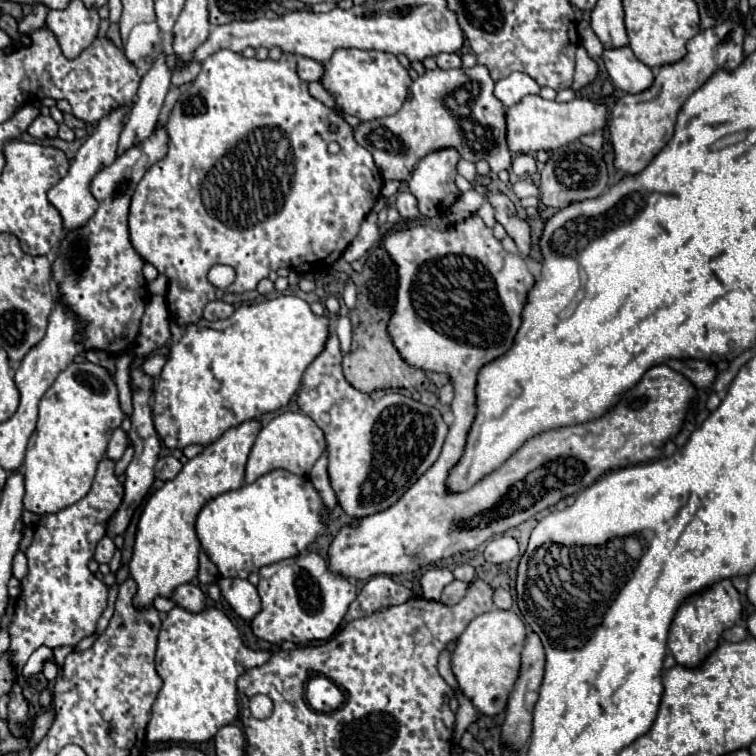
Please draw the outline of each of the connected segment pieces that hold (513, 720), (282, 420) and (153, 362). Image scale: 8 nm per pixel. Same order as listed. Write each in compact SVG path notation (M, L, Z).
M528 630L528 638L526 638L526 644L524 644L524 650L522 650L520 676L518 676L518 680L514 684L514 690L508 696L506 720L504 720L504 726L502 726L502 742L506 742L514 750L520 750L524 746L524 742L528 742L528 738L530 738L532 712L534 712L534 704L538 700L542 676L544 676L544 648L542 648L542 642L540 642L538 634Z
M284 412L276 416L272 422L262 426L252 452L246 464L246 484L252 484L256 478L272 472L272 470L288 470L296 476L308 476L320 454L324 452L326 440L324 432L302 412Z
M159 355L154 356L153 358L148 358L142 365L142 370L144 370L146 374L157 379L166 361L167 359L164 356Z

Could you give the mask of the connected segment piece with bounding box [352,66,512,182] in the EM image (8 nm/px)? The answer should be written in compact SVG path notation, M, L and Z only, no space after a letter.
M484 66L426 70L424 76L410 84L408 94L412 96L404 100L396 114L360 122L352 128L354 140L372 154L384 180L408 182L420 158L448 146L460 150L464 160L488 160L492 172L498 174L512 164L512 152L504 142L504 106L492 90L494 80Z

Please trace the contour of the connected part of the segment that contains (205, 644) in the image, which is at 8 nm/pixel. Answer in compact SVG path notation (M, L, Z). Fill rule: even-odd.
M174 606L162 620L156 648L156 672L162 678L162 688L154 700L150 722L146 728L148 742L206 742L224 724L232 724L238 716L238 692L236 678L258 664L264 664L272 656L270 650L252 650L244 646L236 626L216 606L208 606L202 612L188 612Z

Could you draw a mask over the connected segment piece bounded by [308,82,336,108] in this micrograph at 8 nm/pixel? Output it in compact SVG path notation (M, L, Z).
M310 82L310 84L308 84L308 90L310 90L310 94L312 94L316 100L320 100L322 104L326 104L328 108L334 108L334 106L336 106L334 98L322 88L320 82Z

